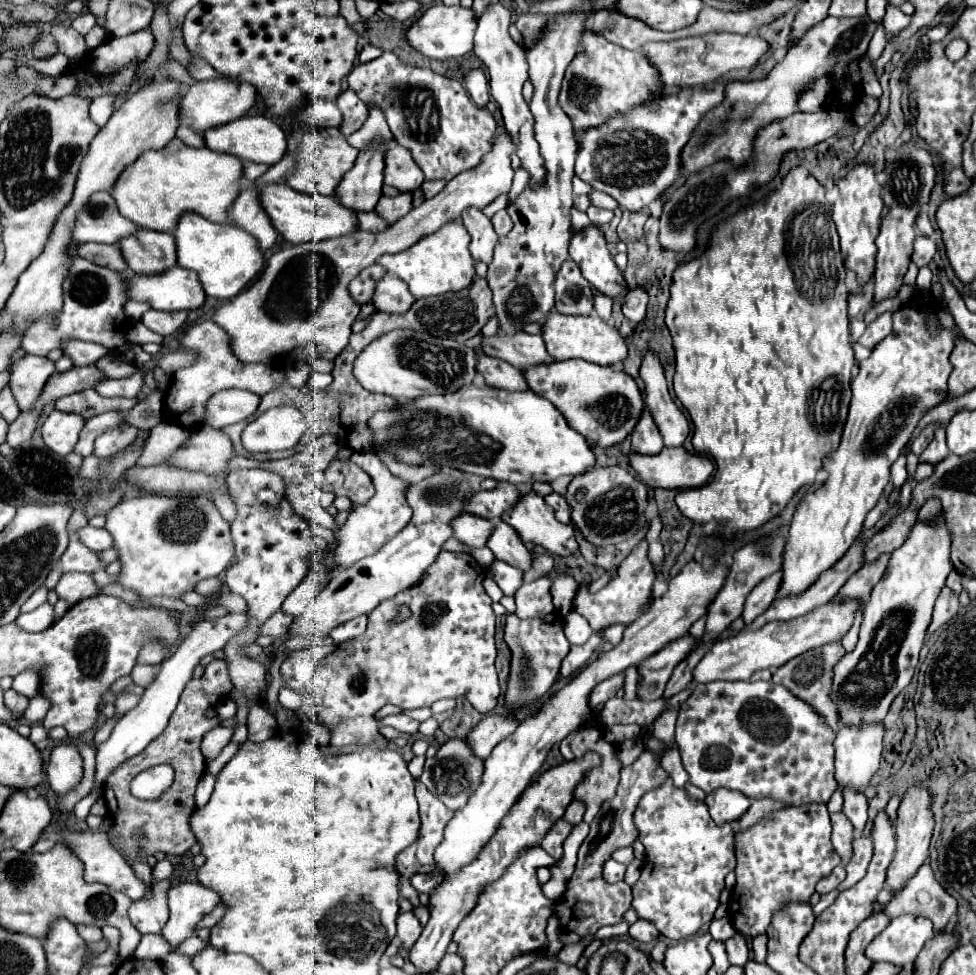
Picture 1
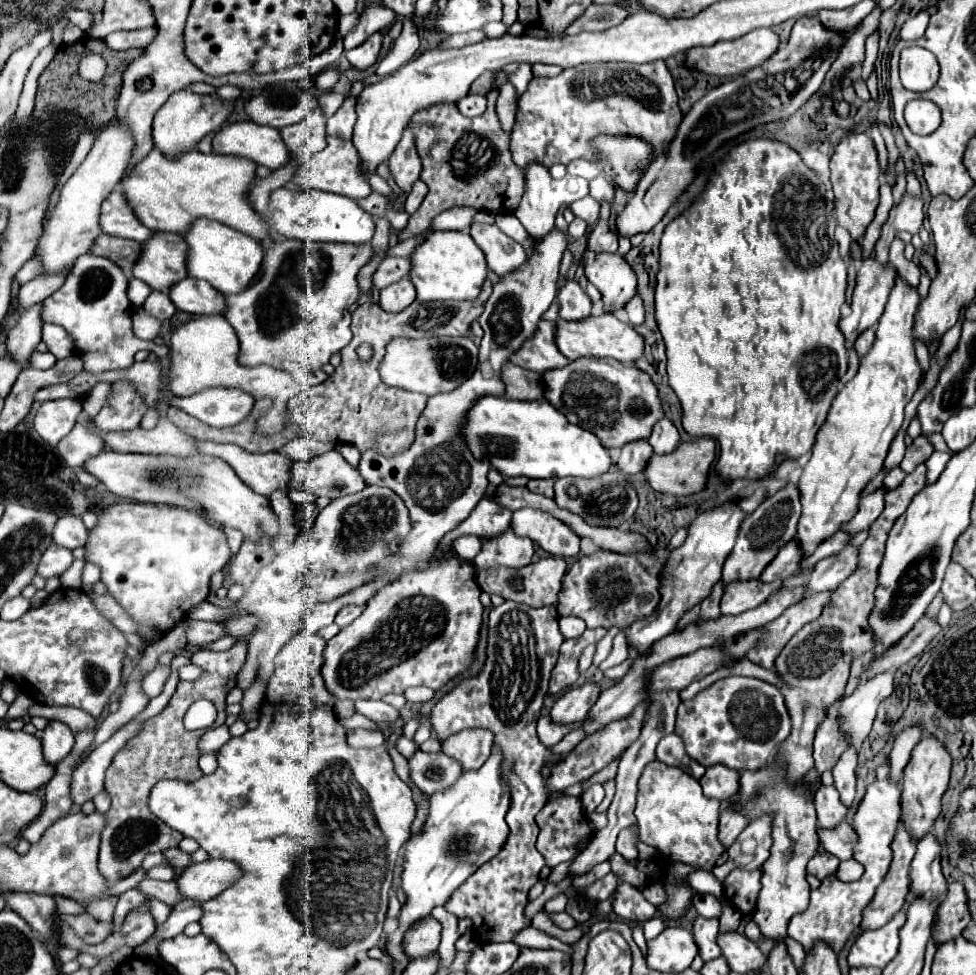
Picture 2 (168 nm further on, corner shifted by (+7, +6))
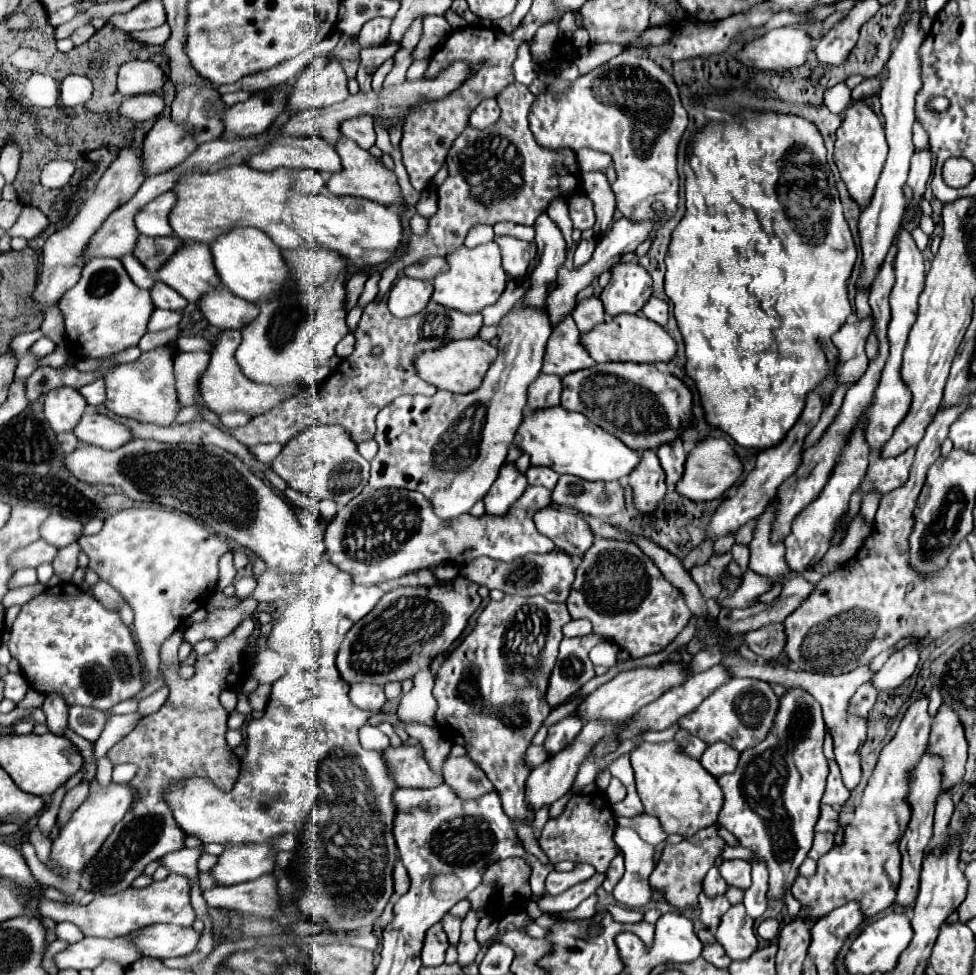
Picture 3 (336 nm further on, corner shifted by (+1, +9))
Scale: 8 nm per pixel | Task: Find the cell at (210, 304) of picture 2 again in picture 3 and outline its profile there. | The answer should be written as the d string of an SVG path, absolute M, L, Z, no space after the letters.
M225 286L209 292L197 306L209 324L221 330L241 330L259 316L259 306L253 302L243 302L243 298L235 298L235 294L231 294Z

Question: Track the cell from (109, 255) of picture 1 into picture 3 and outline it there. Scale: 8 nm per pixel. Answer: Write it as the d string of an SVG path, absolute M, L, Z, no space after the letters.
M139 236L137 246L133 250L133 256L149 270L151 276L183 246L183 240L177 236L167 236L167 238L149 238L149 236Z

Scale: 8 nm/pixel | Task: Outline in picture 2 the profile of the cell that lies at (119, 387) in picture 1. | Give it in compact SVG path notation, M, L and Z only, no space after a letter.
M91 253L81 255L61 289L47 297L41 309L43 323L63 325L77 341L77 353L81 355L84 370L89 373L105 373L113 369L127 369L133 365L133 355L147 349L159 357L167 355L165 345L141 341L131 331L131 303L127 299L127 277L109 259L95 257Z

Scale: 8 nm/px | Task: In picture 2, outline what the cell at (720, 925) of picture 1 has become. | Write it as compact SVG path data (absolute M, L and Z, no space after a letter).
M697 893L693 897L693 907L697 909L697 913L705 919L719 919L721 913L723 913L723 907L721 903L713 897L713 895L701 895Z

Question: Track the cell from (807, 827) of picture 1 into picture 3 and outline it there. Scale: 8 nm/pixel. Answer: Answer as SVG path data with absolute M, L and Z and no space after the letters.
M725 860L721 866L721 876L727 884L747 890L751 886L751 866L745 860Z

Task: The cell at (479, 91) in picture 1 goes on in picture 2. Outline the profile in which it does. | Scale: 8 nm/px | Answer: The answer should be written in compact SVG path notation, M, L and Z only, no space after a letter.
M467 95L457 103L457 107L465 117L477 117L485 111L485 97L483 95Z

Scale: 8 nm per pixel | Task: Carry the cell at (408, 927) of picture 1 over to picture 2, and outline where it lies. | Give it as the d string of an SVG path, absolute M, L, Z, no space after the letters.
M425 917L417 929L409 929L409 933L405 933L405 955L419 957L435 953L439 945L439 933L441 925L433 917Z

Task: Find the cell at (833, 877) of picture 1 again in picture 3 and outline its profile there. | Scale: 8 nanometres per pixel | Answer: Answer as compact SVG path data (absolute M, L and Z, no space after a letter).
M817 832L817 834L815 834L815 840L813 840L813 846L811 846L811 850L809 850L809 858L819 860L819 858L821 858L823 854L827 854L831 848L833 848L833 834Z

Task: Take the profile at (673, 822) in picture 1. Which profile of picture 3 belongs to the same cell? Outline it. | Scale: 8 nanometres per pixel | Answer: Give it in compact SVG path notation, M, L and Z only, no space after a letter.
M641 742L631 752L631 766L635 772L637 794L647 814L655 814L667 834L683 834L685 838L697 830L717 822L719 808L723 806L723 792L717 778L711 776L699 760L677 750L679 744L671 742Z

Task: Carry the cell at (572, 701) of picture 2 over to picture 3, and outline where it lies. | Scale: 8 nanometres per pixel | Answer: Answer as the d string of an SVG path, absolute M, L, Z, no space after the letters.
M573 714L567 716L567 718L563 718L561 722L553 724L553 726L549 728L549 734L547 734L545 744L543 744L543 748L545 748L547 754L549 754L549 758L555 756L559 750L567 748L567 746L575 740L575 736L581 732L581 728L583 728L581 718L577 718L577 716L573 716Z

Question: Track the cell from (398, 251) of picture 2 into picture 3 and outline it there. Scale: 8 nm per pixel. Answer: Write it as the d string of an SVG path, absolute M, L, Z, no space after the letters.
M379 271L372 273L371 277L369 277L367 282L365 283L363 293L358 300L358 305L365 307L368 303L376 298L379 292L378 282L380 279L381 273Z

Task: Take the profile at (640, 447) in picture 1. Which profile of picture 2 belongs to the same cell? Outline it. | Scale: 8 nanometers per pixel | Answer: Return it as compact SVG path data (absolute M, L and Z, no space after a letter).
M647 439L631 441L629 445L625 445L625 447L621 449L617 467L619 467L619 471L623 471L623 473L627 473L627 475L643 473L645 465L647 465L647 459L649 459L651 455L653 455L653 447L649 445Z

